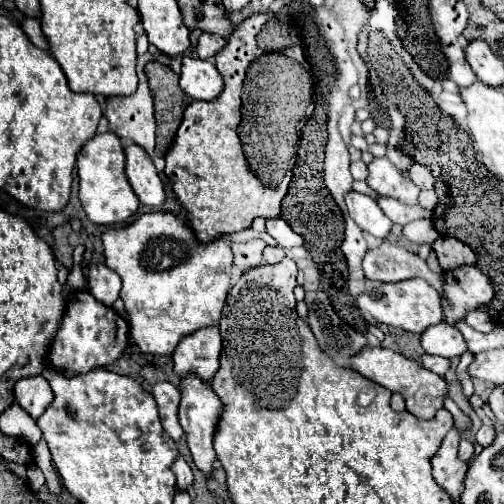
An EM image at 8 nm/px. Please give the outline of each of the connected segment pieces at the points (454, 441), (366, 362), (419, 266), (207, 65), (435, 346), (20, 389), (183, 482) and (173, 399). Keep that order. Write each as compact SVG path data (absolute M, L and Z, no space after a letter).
M450 429L442 441L442 447L432 457L432 475L452 501L460 499L468 469L468 463L458 457L458 441L460 441L458 431Z
M364 347L364 351L360 351L358 355L354 355L350 359L350 367L356 369L358 373L362 373L364 377L376 381L378 385L382 385L390 391L398 391L406 401L408 413L416 415L418 419L432 419L436 415L436 411L442 409L442 403L448 397L448 381L444 377L428 371L418 361L408 359L390 349Z
M384 241L380 247L370 249L364 255L364 275L370 281L380 281L380 283L398 283L406 279L426 279L440 295L444 291L444 271L434 273L428 269L426 261L422 261L418 255L410 253L408 249Z
M184 57L182 73L180 73L180 87L192 99L212 101L222 91L222 77L214 63L202 61L198 57Z
M446 321L432 325L422 333L422 347L428 355L438 355L446 359L460 357L464 351L468 351L462 333Z
M34 375L34 377L16 381L14 397L16 397L16 403L24 411L28 411L30 417L34 419L38 419L54 399L52 387L44 375Z
M182 457L176 459L176 463L172 465L172 471L176 475L176 483L180 489L188 489L192 485L192 469L188 467L188 463Z
M156 383L152 389L152 395L158 403L158 411L160 411L160 419L162 419L162 427L166 429L166 433L178 441L182 437L182 427L178 423L178 405L180 405L180 389L172 383Z

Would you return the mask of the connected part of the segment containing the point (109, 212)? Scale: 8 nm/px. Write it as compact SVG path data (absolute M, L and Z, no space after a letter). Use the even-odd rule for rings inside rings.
M96 133L84 143L78 153L78 177L80 177L80 203L88 219L98 225L116 225L126 223L138 211L138 197L132 191L132 185L124 173L124 151L120 137L112 133Z

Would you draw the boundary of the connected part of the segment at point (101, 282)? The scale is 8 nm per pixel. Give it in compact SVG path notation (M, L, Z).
M106 263L88 265L88 285L90 293L104 305L112 305L120 293L120 277Z

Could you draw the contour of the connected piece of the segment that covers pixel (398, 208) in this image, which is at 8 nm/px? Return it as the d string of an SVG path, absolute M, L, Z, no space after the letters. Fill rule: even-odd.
M380 197L380 199L378 199L378 205L380 205L380 209L392 219L392 223L396 223L396 225L400 225L400 227L408 225L408 223L414 221L414 219L420 219L420 213L418 213L416 209L404 205L404 203L400 203L400 201L394 201L394 199Z

